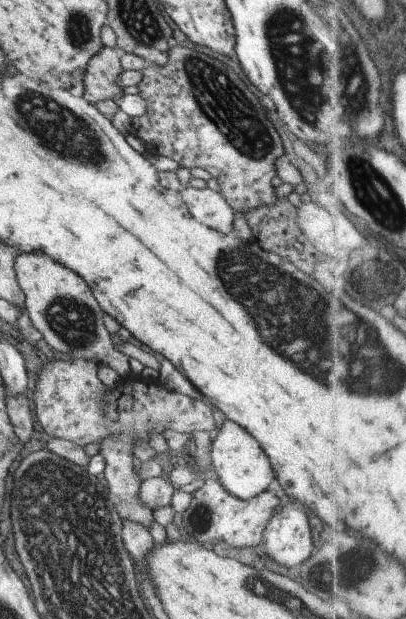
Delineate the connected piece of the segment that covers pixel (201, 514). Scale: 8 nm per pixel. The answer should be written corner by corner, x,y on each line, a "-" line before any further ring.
211,474
201,487
192,495
189,508
182,513
181,531
183,536
195,540
205,548
213,548
217,543
225,542
234,550
256,547
264,541
264,531
271,520
273,510
281,506
279,498
266,490
251,500
239,500
225,492
218,478

